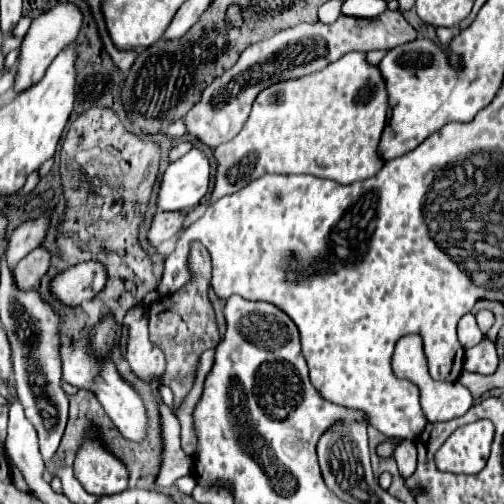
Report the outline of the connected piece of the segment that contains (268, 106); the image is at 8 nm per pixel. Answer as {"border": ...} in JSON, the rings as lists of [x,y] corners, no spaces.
{"border":[[[350,52],[328,64],[324,70],[304,78],[272,84],[254,100],[252,112],[240,134],[214,150],[216,178],[210,200],[234,194],[250,184],[250,180],[256,180],[264,174],[312,174],[316,178],[334,180],[338,184],[352,184],[374,176],[384,164],[376,156],[376,144],[386,124],[386,110],[388,96],[384,92],[384,80],[380,80],[376,66],[366,64],[362,52]]]}

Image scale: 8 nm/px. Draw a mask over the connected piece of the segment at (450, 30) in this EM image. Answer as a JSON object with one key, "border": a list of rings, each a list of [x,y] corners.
{"border":[[[437,27],[436,34],[441,46],[448,49],[452,36],[456,36],[460,30],[457,27]]]}

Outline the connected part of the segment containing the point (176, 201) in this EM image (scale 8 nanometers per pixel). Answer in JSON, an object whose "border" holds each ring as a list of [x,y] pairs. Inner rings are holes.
{"border":[[[192,148],[188,154],[184,154],[180,160],[172,162],[160,180],[158,196],[156,196],[156,208],[160,212],[186,212],[194,208],[206,194],[210,192],[210,162],[208,156],[202,150]]]}

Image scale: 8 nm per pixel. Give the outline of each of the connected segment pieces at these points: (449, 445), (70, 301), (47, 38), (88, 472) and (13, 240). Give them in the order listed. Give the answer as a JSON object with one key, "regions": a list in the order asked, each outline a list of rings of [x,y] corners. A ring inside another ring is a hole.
{"regions":[[[[478,420],[458,428],[436,452],[436,468],[444,472],[480,472],[492,444],[492,422]]],[[[82,262],[56,274],[50,282],[50,292],[66,306],[74,308],[92,300],[104,288],[106,272],[96,262]]],[[[58,4],[54,6],[50,12],[44,12],[40,18],[32,20],[22,46],[20,46],[20,56],[18,56],[18,66],[16,66],[16,80],[14,80],[14,92],[20,94],[24,90],[28,90],[30,86],[38,84],[42,80],[42,76],[46,74],[48,64],[52,64],[52,60],[70,44],[74,42],[74,38],[80,32],[80,24],[82,24],[82,14],[74,4]]],[[[88,432],[84,448],[76,454],[74,472],[80,484],[96,496],[118,494],[128,486],[128,472],[124,472],[120,460],[96,440],[96,432]]],[[[40,216],[34,222],[24,222],[8,236],[4,246],[4,260],[10,268],[14,268],[28,252],[32,252],[36,246],[42,244],[46,226],[48,226],[48,216]]]]}

